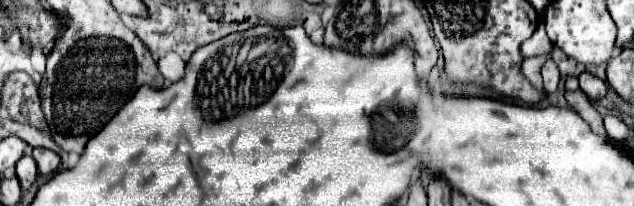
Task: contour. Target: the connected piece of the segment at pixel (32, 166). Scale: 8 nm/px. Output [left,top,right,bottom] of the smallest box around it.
[17,154,37,190]

